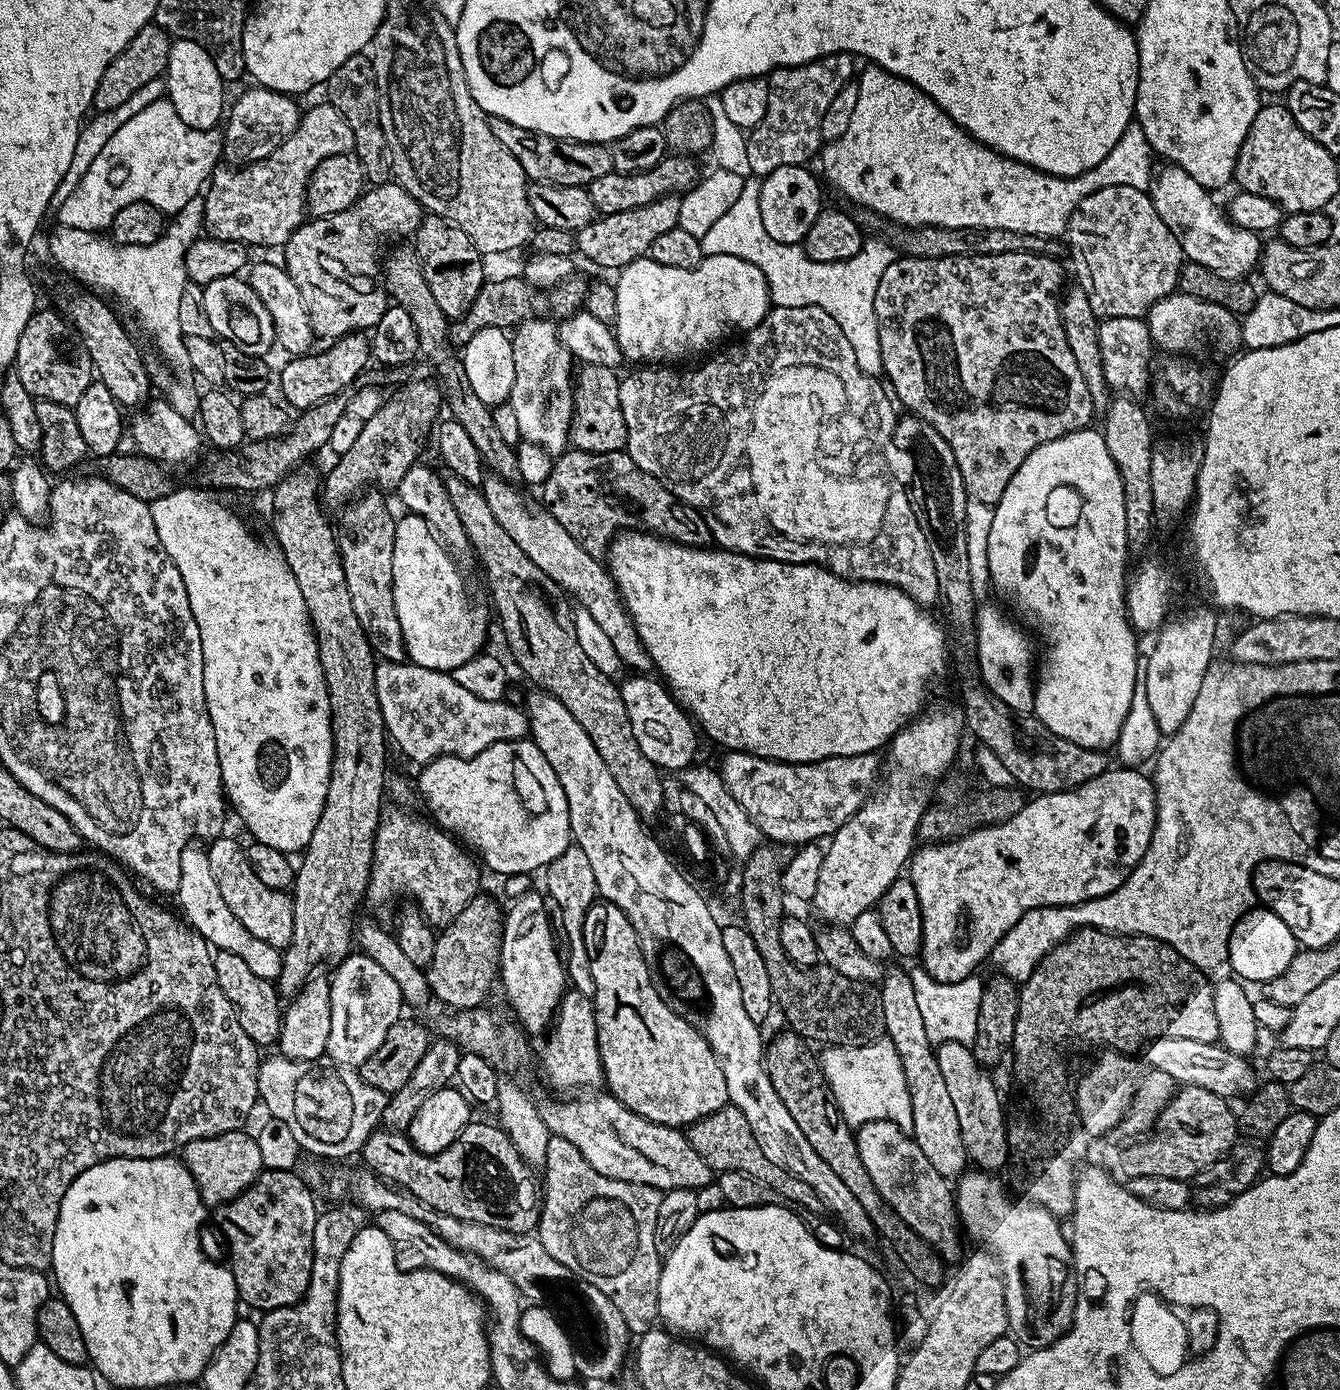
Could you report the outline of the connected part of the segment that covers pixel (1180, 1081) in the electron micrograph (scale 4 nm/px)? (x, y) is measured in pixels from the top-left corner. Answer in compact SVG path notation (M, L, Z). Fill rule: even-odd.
M1164 1036L1151 1041L1146 1047L1147 1067L1157 1068L1170 1074L1177 1085L1193 1084L1202 1086L1202 1090L1210 1090L1225 1098L1233 1098L1239 1092L1248 1094L1257 1087L1256 1072L1248 1065L1245 1057L1226 1051L1223 1045L1198 1042L1194 1039L1178 1039Z

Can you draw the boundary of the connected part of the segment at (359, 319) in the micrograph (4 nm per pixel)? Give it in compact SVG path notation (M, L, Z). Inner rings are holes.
M387 182L369 187L360 199L338 214L305 219L298 230L290 234L290 238L282 245L282 266L290 274L290 278L294 278L294 286L298 286L302 293L302 302L306 302L306 314L310 314L310 326L317 337L325 336L325 341L332 342L352 332L376 327L378 318L382 318L382 314L390 307L390 296L382 283L380 239L395 241L397 238L411 237L419 226L421 217L419 202L402 185Z

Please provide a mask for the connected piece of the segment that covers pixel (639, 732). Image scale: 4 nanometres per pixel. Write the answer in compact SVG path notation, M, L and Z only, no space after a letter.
M630 674L623 683L619 683L620 697L626 708L627 717L630 719L630 728L634 738L637 739L638 746L641 747L642 754L649 758L650 762L662 772L667 770L677 770L682 772L695 763L695 756L698 750L698 738L700 734L695 721L677 703L675 697L668 691L667 685L662 683L657 677L650 674Z

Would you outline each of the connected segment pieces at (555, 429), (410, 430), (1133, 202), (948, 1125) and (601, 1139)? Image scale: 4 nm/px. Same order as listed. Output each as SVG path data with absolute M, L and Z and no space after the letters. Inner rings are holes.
M532 316L515 327L511 335L515 378L508 403L517 411L521 439L540 446L555 458L569 447L569 426L572 424L573 408L569 382L574 372L574 357L558 338L557 325L550 322ZM559 396L564 399L564 406L552 408L550 402L556 401Z
M426 380L412 384L407 383L401 389L401 391L403 390L402 393L398 392L400 390L393 391L392 398L387 397L373 416L364 420L362 431L358 434L356 441L350 446L349 450L342 452L336 458L335 466L331 468L328 477L322 480L322 504L325 509L331 510L331 508L340 507L340 509L343 509L353 497L369 486L376 487L382 492L387 492L386 490L388 492L395 491L410 466L419 461L426 436L428 434L429 437L433 424L439 419L440 414L438 412L440 408L442 410L444 404L443 392L437 383L431 383Z
M1106 186L1082 198L1068 220L1066 244L1076 267L1075 283L1086 290L1086 298L1090 298L1090 306L1094 306L1094 314L1098 318L1147 317L1152 304L1177 291L1180 270L1186 263L1182 246L1162 222L1151 195L1134 186Z
M891 972L881 979L879 992L884 1013L885 1035L895 1046L895 1052L902 1062L907 1092L910 1094L910 1134L934 1170L949 1180L956 1180L964 1174L970 1162L965 1142L962 1140L958 1114L955 1113L954 1102L951 1101L946 1082L943 1081L935 1045L926 1034L911 975L906 972Z
M608 1092L568 1102L539 1103L540 1117L553 1136L566 1138L603 1177L646 1185L661 1192L672 1189L701 1191L713 1183L714 1173L681 1130L650 1122L634 1114Z

